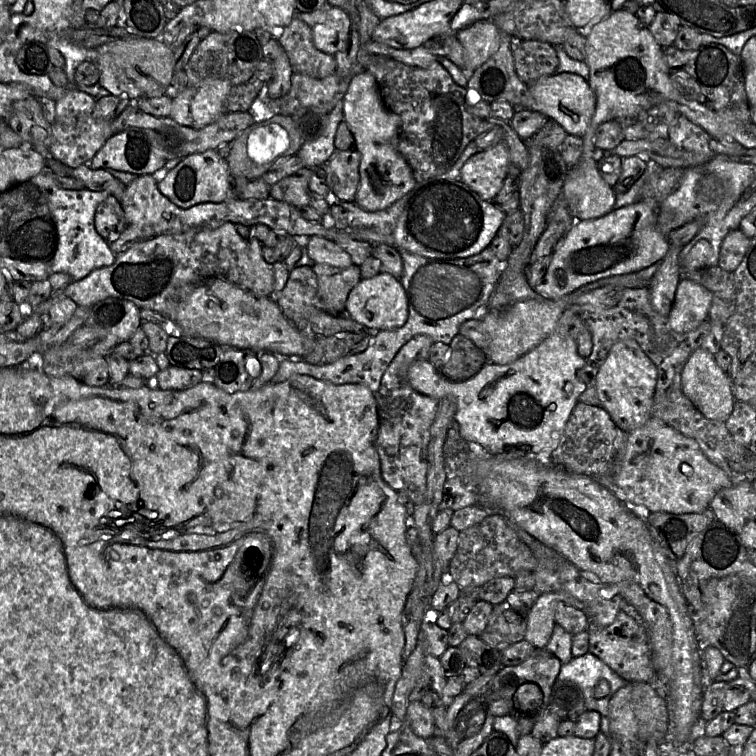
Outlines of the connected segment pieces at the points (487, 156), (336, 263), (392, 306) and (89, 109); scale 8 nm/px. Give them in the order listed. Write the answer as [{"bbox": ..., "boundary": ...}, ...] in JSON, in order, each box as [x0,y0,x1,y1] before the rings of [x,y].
[{"bbox":[461,141,511,202],"boundary":[[[503,141],[478,151],[463,166],[461,181],[483,200],[493,202],[501,190],[511,162]]]},{"bbox":[293,236,353,269],"boundary":[[[293,236],[300,248],[305,248],[313,262],[344,269],[353,262],[349,253],[331,240],[319,236]]]},{"bbox":[344,272,408,331],"boundary":[[[385,272],[372,278],[362,278],[349,293],[344,313],[369,331],[400,328],[407,322],[408,314],[408,300],[402,284]]]},{"bbox":[48,87,115,168],"boundary":[[[65,87],[67,92],[56,101],[55,117],[52,123],[48,156],[77,168],[89,164],[105,142],[115,133],[111,128],[111,121],[104,121],[93,117],[96,100],[81,92],[77,87]]]}]

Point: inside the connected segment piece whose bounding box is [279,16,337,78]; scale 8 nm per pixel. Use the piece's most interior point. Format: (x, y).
(296, 39)

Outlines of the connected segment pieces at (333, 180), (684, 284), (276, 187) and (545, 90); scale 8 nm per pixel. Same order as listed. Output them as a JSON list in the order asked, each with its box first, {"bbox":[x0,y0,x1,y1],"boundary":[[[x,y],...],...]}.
[{"bbox":[327,149,361,202],"boundary":[[[357,149],[335,151],[327,161],[327,183],[331,196],[343,202],[355,202],[360,182],[360,162],[361,153]]]},{"bbox":[668,278,711,333],"boundary":[[[681,278],[668,316],[670,327],[678,333],[696,329],[709,318],[711,302],[709,290],[692,280]]]},{"bbox":[270,167,311,209],"boundary":[[[302,167],[270,187],[270,196],[287,202],[298,209],[310,206],[308,193],[311,169]]]},{"bbox":[529,73,596,136],"boundary":[[[554,73],[530,84],[529,90],[534,98],[532,110],[554,119],[568,134],[584,136],[596,111],[596,95],[584,78],[574,73]]]}]

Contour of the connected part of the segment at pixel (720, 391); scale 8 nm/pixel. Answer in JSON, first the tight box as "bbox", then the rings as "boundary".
{"bbox":[682,347,736,422],"boundary":[[[700,347],[687,360],[682,372],[682,391],[696,408],[708,419],[725,422],[733,411],[736,399],[732,381],[715,360],[715,355]]]}

